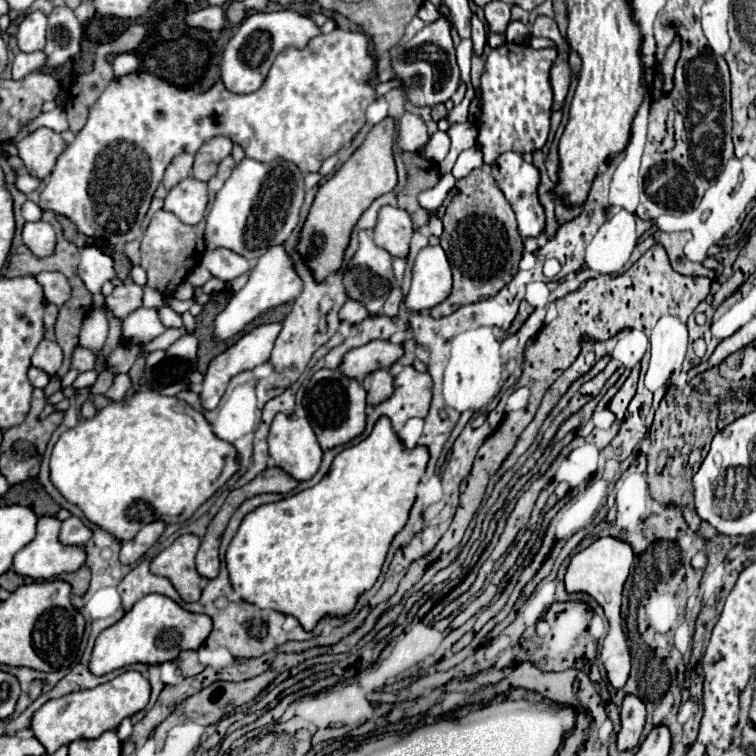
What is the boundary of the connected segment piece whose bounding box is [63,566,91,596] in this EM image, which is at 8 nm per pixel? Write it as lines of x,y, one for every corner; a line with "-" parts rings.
81,566
77,572
63,574
63,580
71,584
73,594
77,594
77,596
83,596
83,594
87,592
87,588
89,588
89,578
91,578
91,576
89,576
89,568
85,568
85,566

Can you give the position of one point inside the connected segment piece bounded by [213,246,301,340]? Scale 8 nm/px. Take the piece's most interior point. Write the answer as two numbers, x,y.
272,282

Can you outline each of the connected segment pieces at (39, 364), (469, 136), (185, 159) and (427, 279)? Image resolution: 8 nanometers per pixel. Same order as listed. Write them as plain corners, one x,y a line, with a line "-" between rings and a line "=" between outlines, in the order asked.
41,340
33,358
31,358
33,366
35,368
41,368
45,370
49,376
53,376
59,368
61,368
61,362
63,362
63,350
57,342
51,342
51,340
=
459,122
459,124
451,124
447,130
449,138
451,138
451,148
449,154
445,156
445,160
439,164
439,176
445,176
447,172
451,172
457,156
467,150
473,148
477,142
477,126
473,122
=
191,154
175,156
173,162
169,164
165,176
163,176
163,186
167,190
171,190
175,184
179,184
181,180
185,180
191,174
191,166
193,166
193,156
=
425,246
413,264
411,290
405,306
411,312
423,312
441,304
451,292
451,266
441,246

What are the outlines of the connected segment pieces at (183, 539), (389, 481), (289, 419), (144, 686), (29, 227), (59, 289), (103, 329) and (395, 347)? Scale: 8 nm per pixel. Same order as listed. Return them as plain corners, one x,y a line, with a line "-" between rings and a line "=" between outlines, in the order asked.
183,534
151,562
151,572
169,578
185,602
197,602
201,598
203,580
195,570
195,554
199,544
199,536
=
381,416
381,418
375,422
375,426
373,426
373,430
371,430
371,434
369,434
367,438
363,438
359,444
353,444
353,446
343,448
343,450
333,458
333,464
331,464
331,468
329,468
329,474
327,474
317,486
313,486
313,488
309,488
309,490
303,490
303,492
297,492
297,494
273,502
273,504
265,504
265,506
253,510
249,516
245,516
245,520
242,520
237,534
233,536
231,544
229,544
229,548
227,548
227,568
229,568
229,576
231,576
231,584
233,584
235,592
237,592
243,600
247,600
247,602
259,602
259,598
263,598
263,600
273,600
273,602
275,602
275,610
279,610
279,612
283,612
283,614
295,616
307,632
311,632
311,630
317,626
317,622
319,622
321,618
325,618
325,616
337,616
337,618
349,616
349,614
353,612
355,604
357,604
357,598
359,598
365,590
369,590
369,588
375,584
375,580
379,578
381,566
383,566
385,556
387,556
387,550
389,550
389,546
391,546
391,540
393,540
395,534
407,524
411,506
413,506
413,502
415,502
415,498
417,498
417,484
419,484
421,476
425,474
427,462
429,462
429,450
427,450
427,446
415,446
413,450
405,448
403,442
399,440
399,436
395,434
395,430
391,428
391,420
389,420
387,416
=
277,414
271,432
269,432
269,456
275,460
279,468
283,468
295,480
309,480
321,464
321,446
317,444
315,432
311,430
305,418
297,418
295,414
=
135,670
123,672
107,684
99,684
97,688
71,692
63,698
45,702
31,718
31,732
45,746
47,754
53,754
63,744
71,744
79,738
93,740
107,730
117,730
123,718
129,718
147,706
149,692
149,680
143,674
=
27,222
23,228
23,242
37,258
47,258
55,252
55,230
47,222
=
41,272
41,274
37,274
37,280
45,290
47,302
51,302
55,306
63,306
71,298
71,284
69,284
65,274
61,274
61,272
=
91,310
89,316
83,320
81,326
81,336
79,336
79,344
85,348
101,348
101,344
105,344
105,336
107,336
107,318
103,310
=
371,340
363,346
351,348
341,362
341,372
349,378
363,382
363,378
379,368
389,370
393,362
403,356
403,346
389,340

